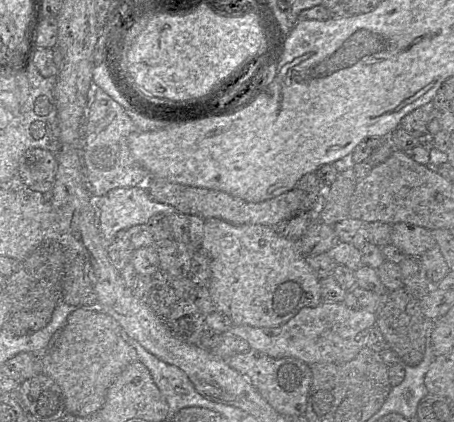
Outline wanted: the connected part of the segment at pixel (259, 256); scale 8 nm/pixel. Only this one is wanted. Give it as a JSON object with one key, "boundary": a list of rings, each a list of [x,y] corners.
{"boundary":[[[207,219],[204,224],[203,240],[198,248],[207,259],[211,278],[208,283],[208,291],[214,305],[215,311],[230,318],[233,325],[250,326],[254,328],[275,328],[288,322],[299,310],[304,307],[316,307],[322,302],[320,279],[316,276],[312,268],[306,261],[306,256],[302,255],[298,248],[298,240],[287,239],[282,236],[276,227],[264,225],[233,225],[220,219]]]}

